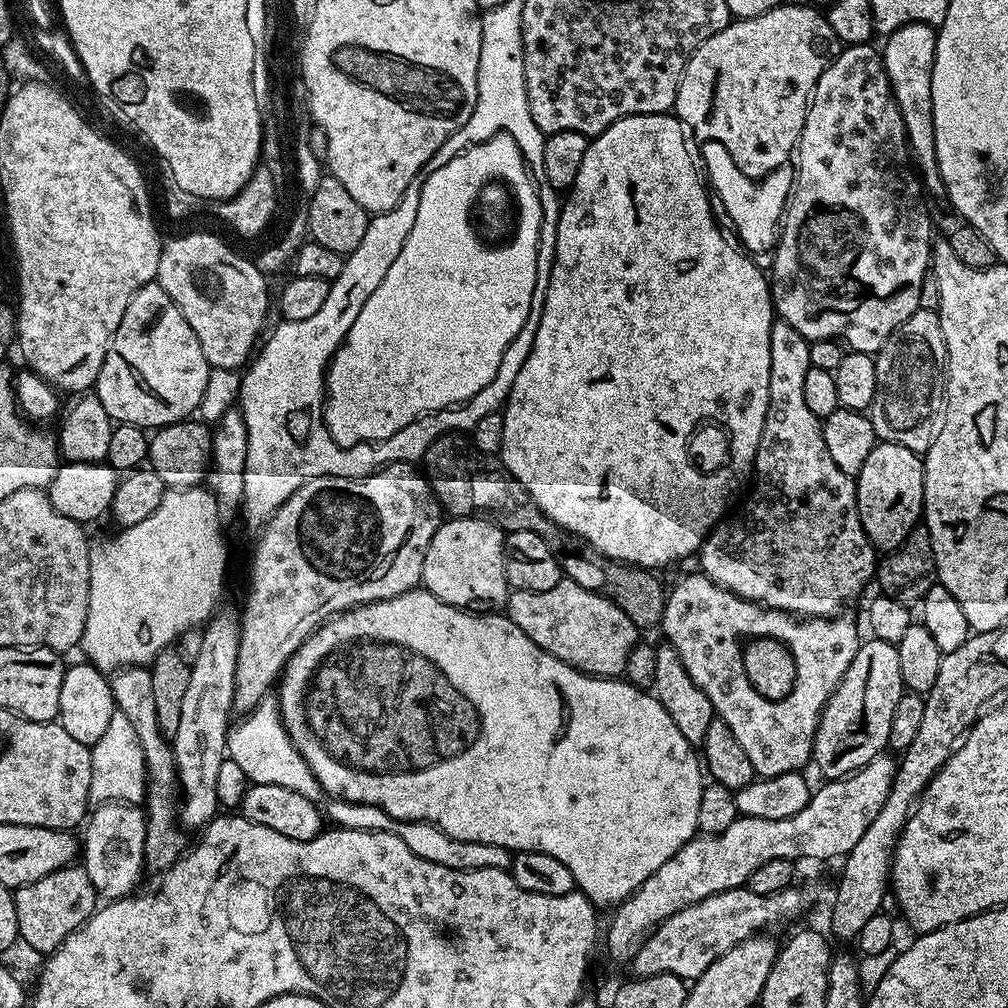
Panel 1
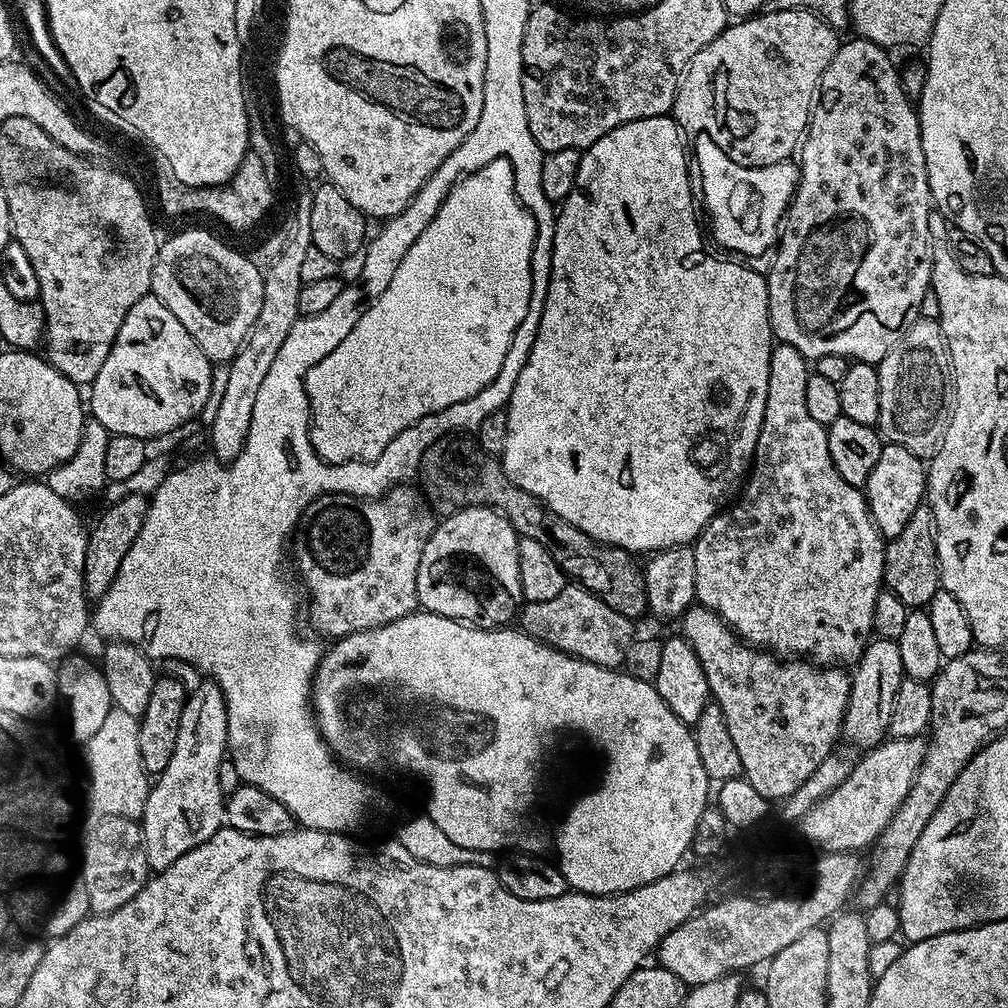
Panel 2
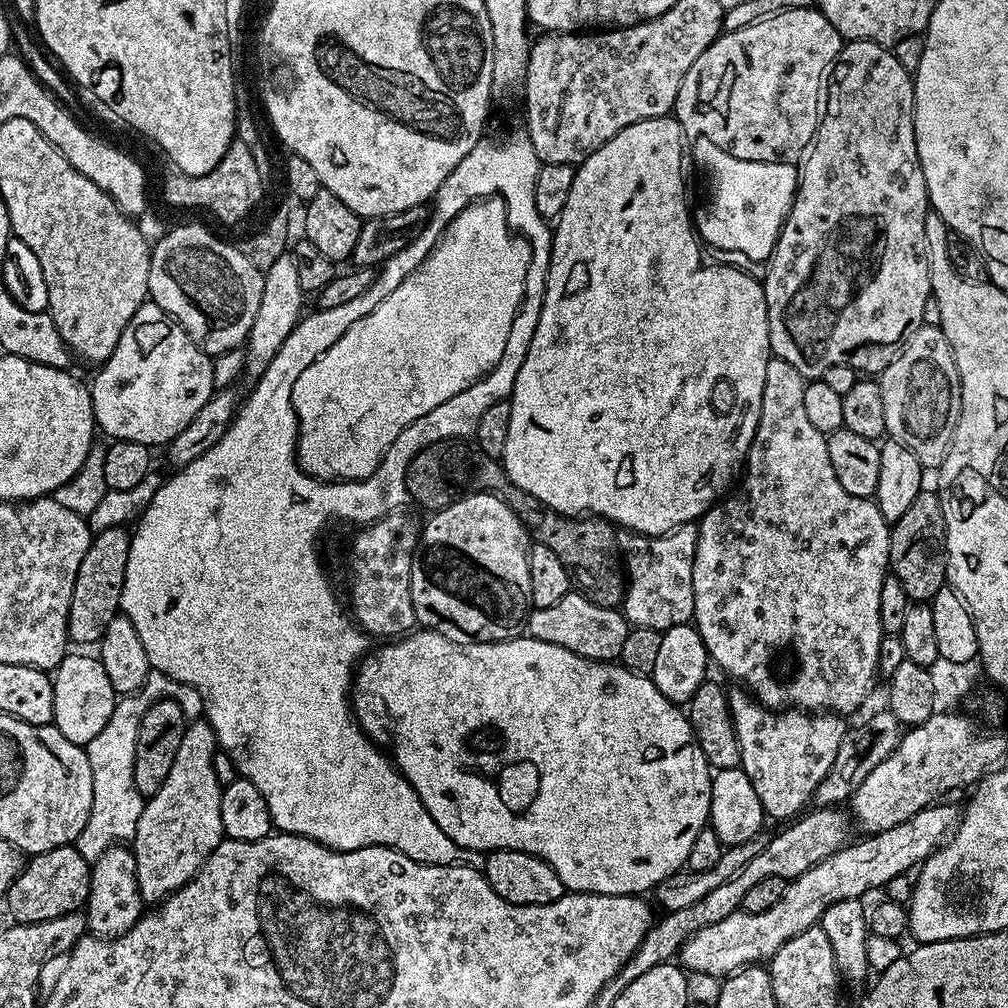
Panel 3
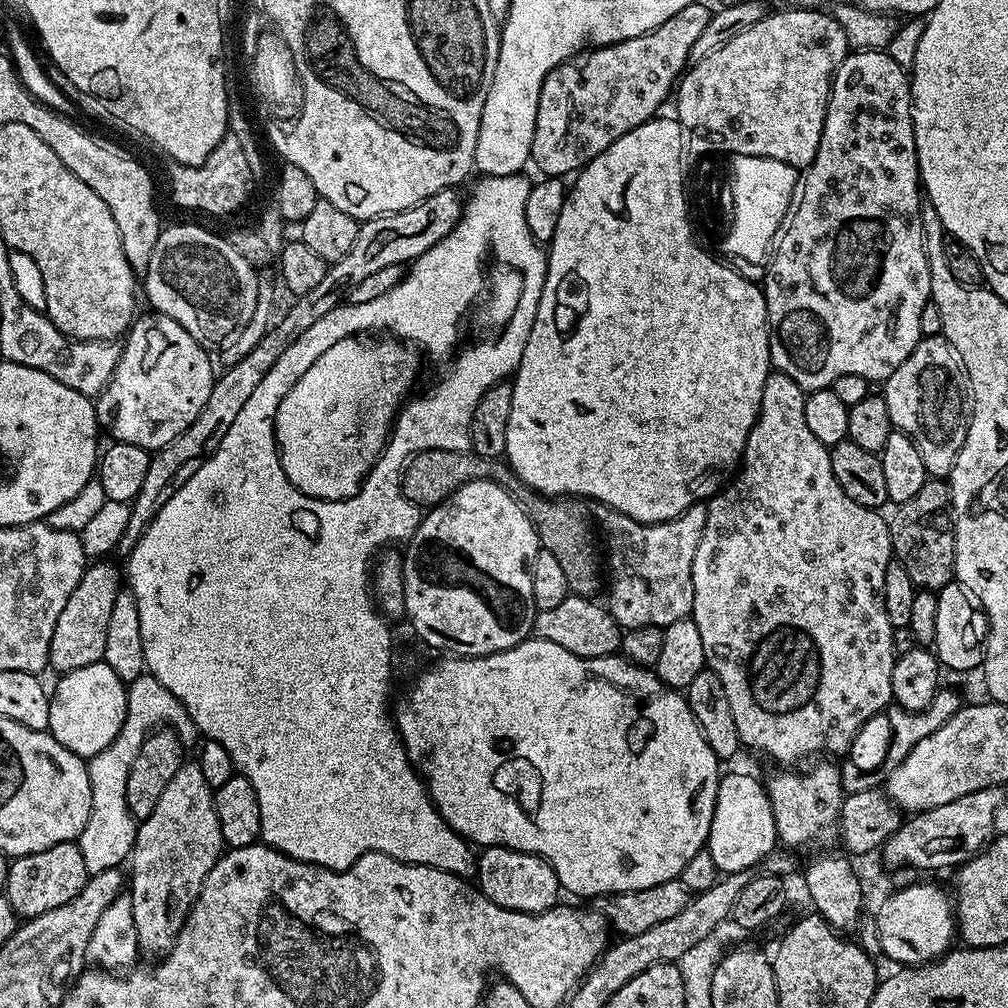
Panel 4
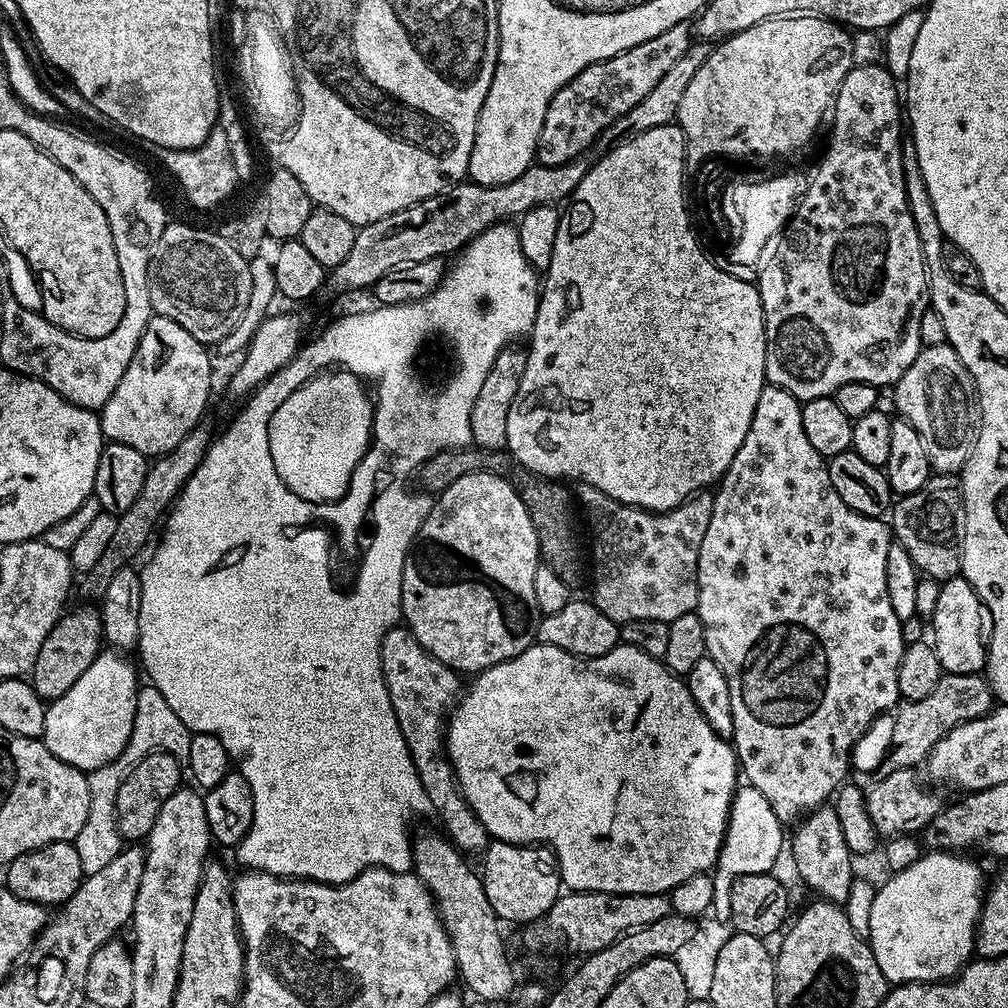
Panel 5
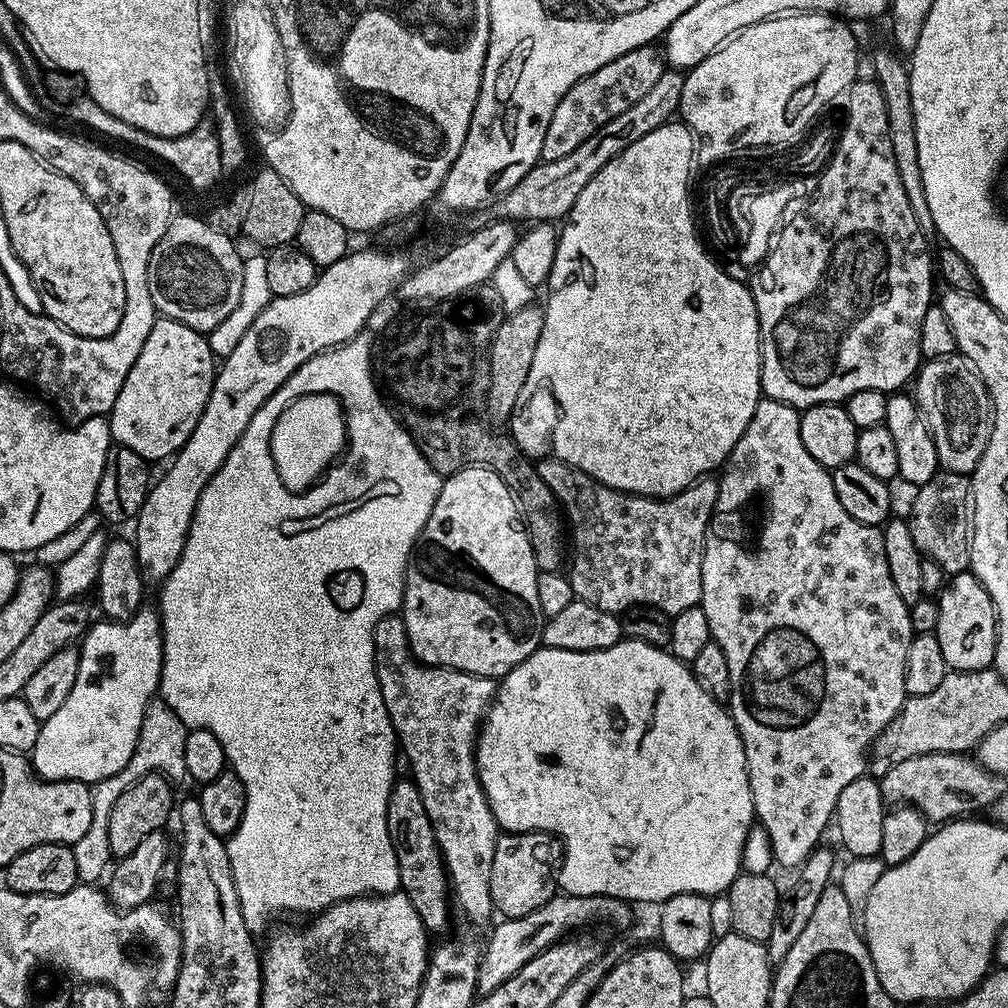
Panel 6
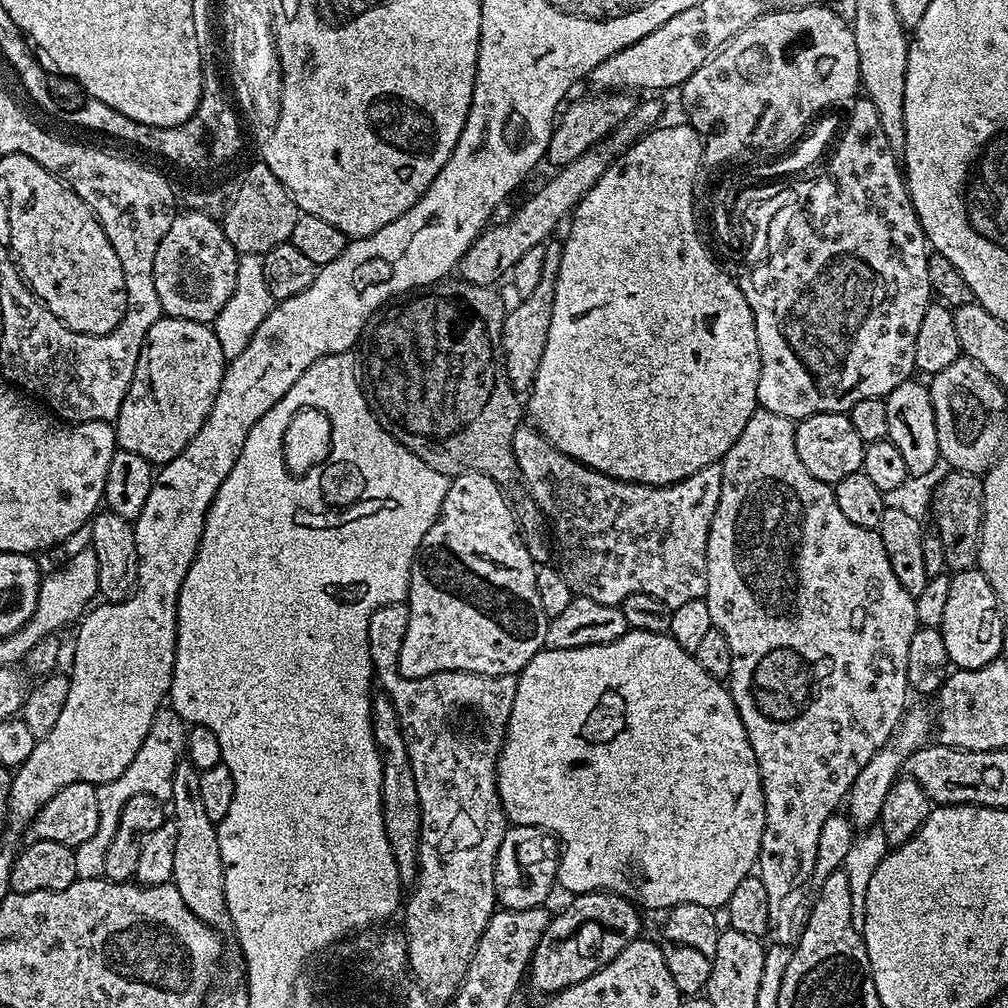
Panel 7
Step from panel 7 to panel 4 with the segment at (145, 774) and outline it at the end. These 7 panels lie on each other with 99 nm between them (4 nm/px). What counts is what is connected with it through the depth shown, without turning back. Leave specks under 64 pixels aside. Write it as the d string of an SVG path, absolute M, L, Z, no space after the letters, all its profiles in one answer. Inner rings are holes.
M151 674L139 676L127 685L127 689L126 718L122 722L122 730L118 730L118 738L114 738L106 750L86 760L90 778L90 818L86 818L86 826L80 832L78 843L89 876L120 868L123 860L125 863L131 857L138 821L126 806L126 778L134 758L138 758L138 750L142 750L142 742L146 742L148 735L161 726L175 728L182 734L185 745L195 745L198 740L196 727L188 719L186 706L182 706L182 702L178 702L178 698L174 698L174 694L170 694L158 678Z

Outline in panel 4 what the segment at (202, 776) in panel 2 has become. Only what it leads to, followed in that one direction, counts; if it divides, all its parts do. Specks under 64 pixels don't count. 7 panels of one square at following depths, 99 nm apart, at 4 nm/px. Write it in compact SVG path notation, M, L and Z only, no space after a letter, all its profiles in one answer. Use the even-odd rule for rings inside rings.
M186 762L180 767L178 774L170 778L166 790L162 790L158 806L154 806L150 818L139 821L136 830L136 841L130 857L130 865L132 864L130 895L134 906L136 943L141 953L166 954L172 949L172 944L186 922L188 911L192 909L192 903L200 897L204 876L210 874L210 870L216 865L225 848L222 830L218 826L214 790L206 782L206 778L202 778L199 766L195 762Z

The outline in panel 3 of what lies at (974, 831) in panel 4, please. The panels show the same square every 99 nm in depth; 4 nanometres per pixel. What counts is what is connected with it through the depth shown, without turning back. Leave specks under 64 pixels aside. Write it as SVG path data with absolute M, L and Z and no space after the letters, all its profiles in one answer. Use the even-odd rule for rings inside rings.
M937 802L918 810L906 822L865 835L865 840L849 842L830 858L818 862L797 880L788 881L786 894L770 910L762 914L750 914L743 910L731 912L722 922L704 926L680 948L678 960L689 973L701 972L717 978L727 978L742 968L771 961L772 955L790 938L802 934L802 930L819 925L822 914L834 902L859 900L867 891L883 889L892 878L911 873L923 864L925 858L956 831L962 815L959 807L948 802Z

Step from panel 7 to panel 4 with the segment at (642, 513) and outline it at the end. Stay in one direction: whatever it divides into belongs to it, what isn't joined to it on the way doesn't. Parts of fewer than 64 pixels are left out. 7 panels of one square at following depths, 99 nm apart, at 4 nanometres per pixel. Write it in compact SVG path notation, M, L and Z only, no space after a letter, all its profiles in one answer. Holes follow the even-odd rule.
M701 502L690 506L683 514L674 517L672 520L663 520L657 524L643 524L626 514L622 514L613 508L597 507L594 512L594 520L598 525L598 532L604 535L604 544L608 547L608 560L606 556L606 588L608 584L608 600L606 607L621 629L627 630L634 626L658 626L664 629L670 622L687 620L691 617L694 606L694 553L698 550L698 542L702 542L702 530L706 530L706 514L708 513L707 503Z

